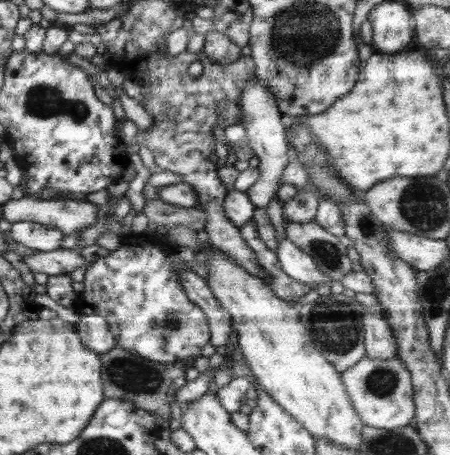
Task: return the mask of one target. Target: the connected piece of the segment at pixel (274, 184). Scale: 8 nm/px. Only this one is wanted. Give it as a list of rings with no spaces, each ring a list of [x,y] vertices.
[[[258,78],[244,83],[244,91],[240,95],[240,102],[242,102],[241,124],[245,128],[244,140],[254,150],[254,154],[260,162],[258,164],[260,176],[245,193],[254,204],[255,210],[259,208],[266,210],[270,201],[277,196],[282,171],[284,171],[284,167],[288,163],[288,155],[286,154],[289,146],[286,138],[287,117],[282,115],[277,100]]]

